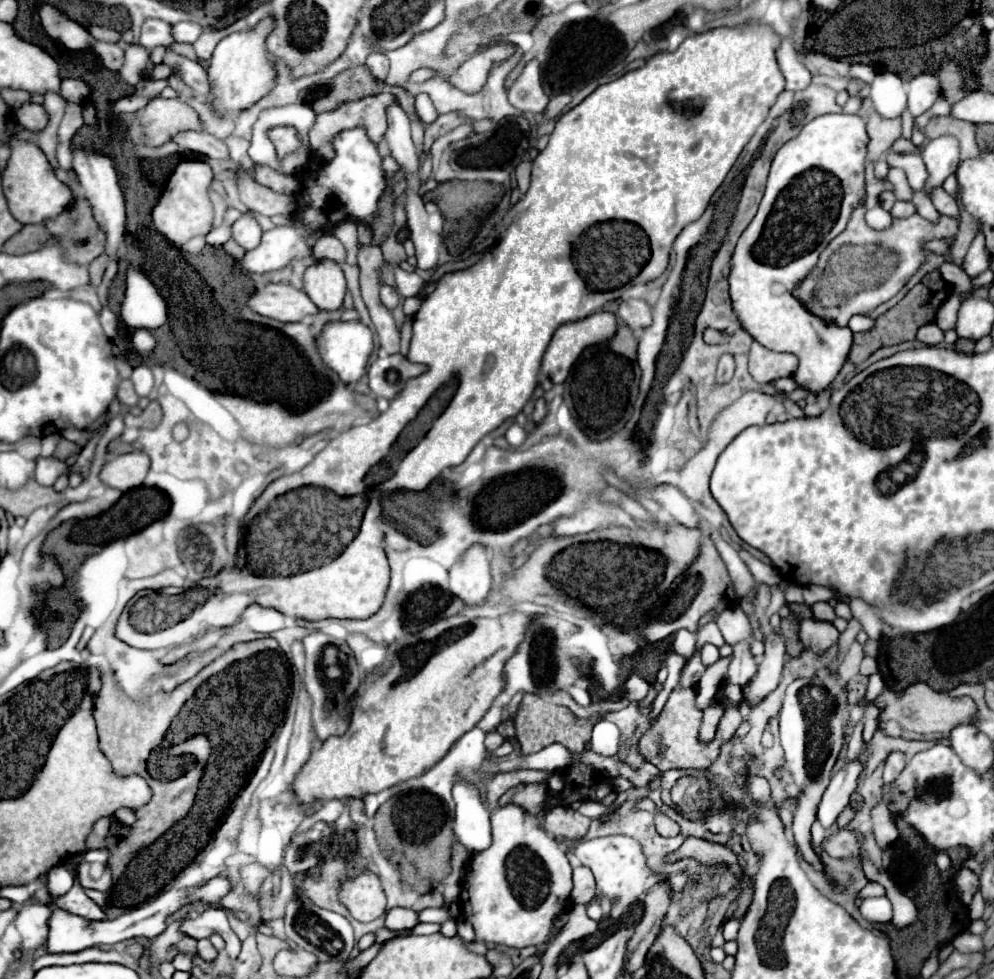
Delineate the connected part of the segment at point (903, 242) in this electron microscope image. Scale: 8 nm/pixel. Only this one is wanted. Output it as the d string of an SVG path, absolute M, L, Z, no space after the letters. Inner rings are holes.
M865 200L853 210L847 228L831 242L829 250L839 248L841 244L861 244L861 246L875 246L875 244L883 244L885 248L889 248L891 252L887 252L883 246L877 246L877 254L875 250L865 248L865 258L863 260L829 260L829 264L825 266L825 254L821 256L821 262L817 264L817 268L807 276L807 280L803 280L795 290L793 296L813 314L819 316L823 322L827 324L835 324L845 328L851 320L851 316L855 314L869 314L873 312L879 304L887 302L889 298L893 298L907 282L909 278L921 268L921 264L927 260L925 256L925 244L931 240L947 240L947 238L955 238L957 236L957 228L959 228L959 220L939 214L939 220L933 224L929 220L925 220L919 214L907 216L907 218L893 218L891 226L885 230L875 230L865 222ZM821 268L825 270L821 274ZM825 294L825 298L823 298ZM823 306L833 306L833 308L823 308Z

